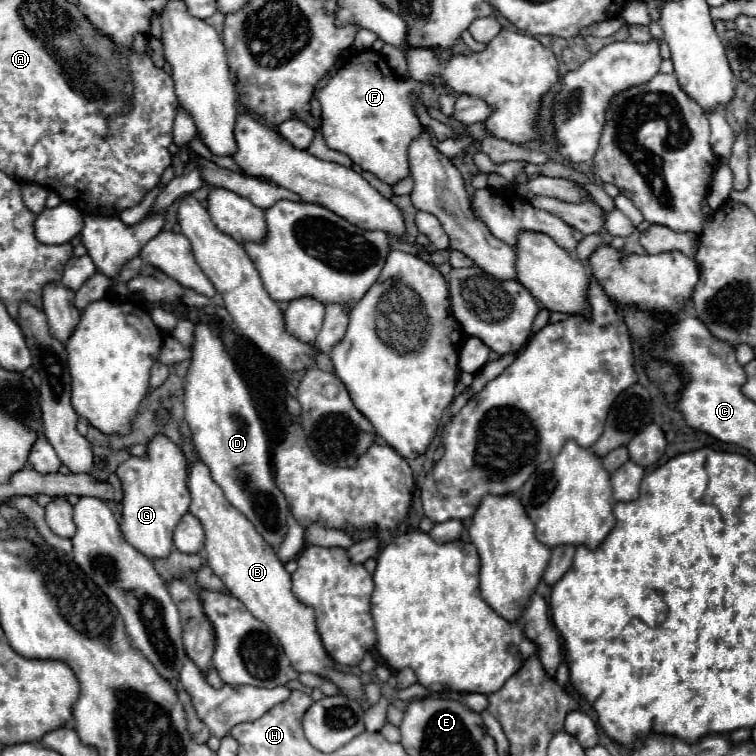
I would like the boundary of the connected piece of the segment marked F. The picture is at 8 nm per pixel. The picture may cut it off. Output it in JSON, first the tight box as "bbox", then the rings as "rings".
{"bbox":[315,51,423,185],"rings":[[[375,51],[353,55],[331,81],[315,91],[321,105],[321,127],[327,147],[345,153],[363,171],[395,185],[409,175],[409,145],[423,133],[415,103],[421,99],[421,83],[399,79],[387,61]]]}

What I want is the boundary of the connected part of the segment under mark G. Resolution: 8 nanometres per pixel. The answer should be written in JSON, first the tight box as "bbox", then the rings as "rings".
{"bbox":[115,433,191,557],"rings":[[[157,433],[147,443],[147,453],[143,457],[129,457],[115,473],[123,487],[121,531],[125,539],[145,557],[167,557],[173,547],[173,529],[191,503],[187,487],[189,461],[185,453],[167,435]]]}

